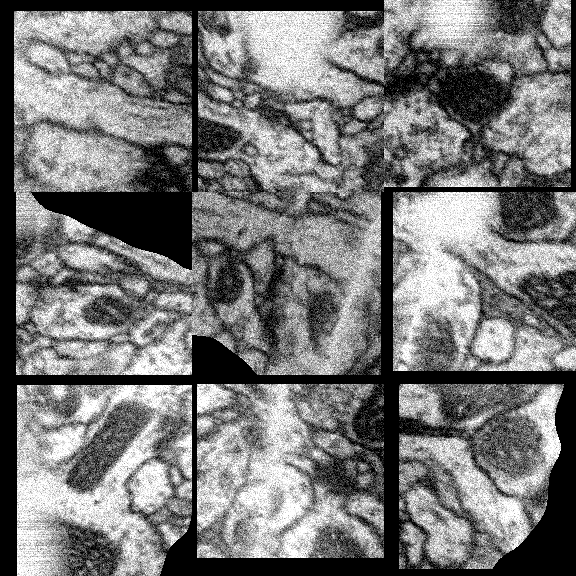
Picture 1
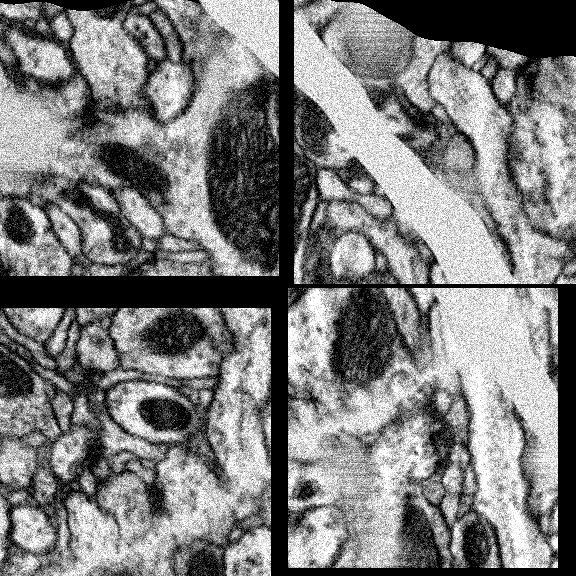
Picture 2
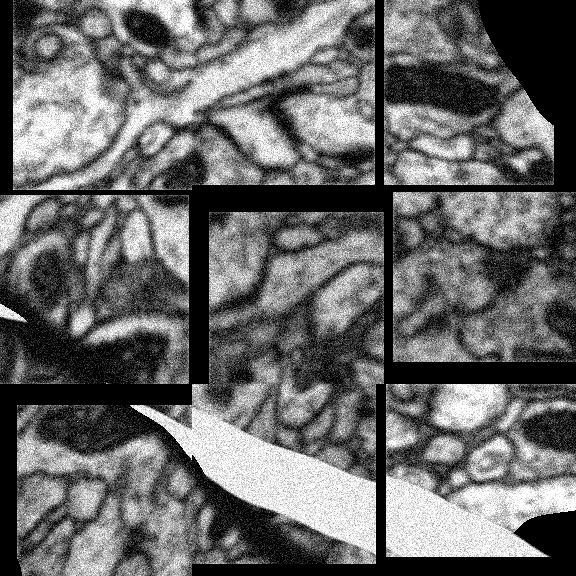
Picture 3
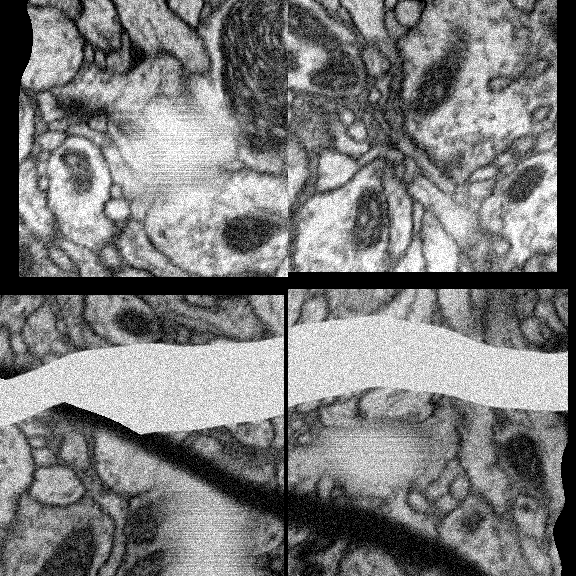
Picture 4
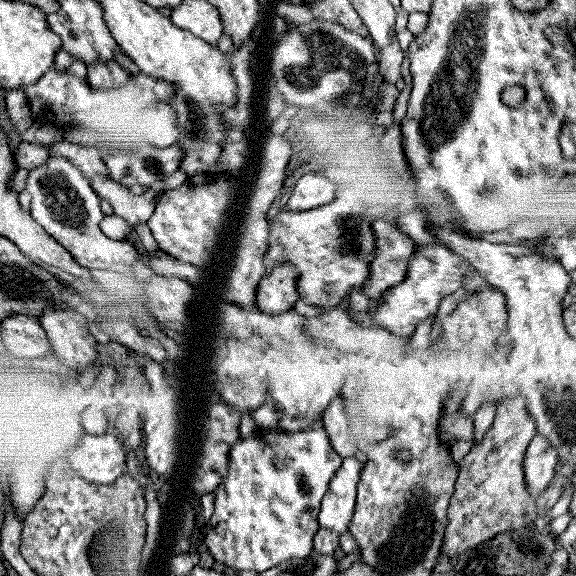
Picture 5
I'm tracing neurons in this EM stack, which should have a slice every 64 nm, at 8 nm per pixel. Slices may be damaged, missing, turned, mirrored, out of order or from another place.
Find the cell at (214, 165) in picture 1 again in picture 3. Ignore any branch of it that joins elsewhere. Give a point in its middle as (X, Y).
(344, 70)

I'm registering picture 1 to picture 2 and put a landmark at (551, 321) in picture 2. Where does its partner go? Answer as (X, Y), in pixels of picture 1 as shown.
(310, 269)

